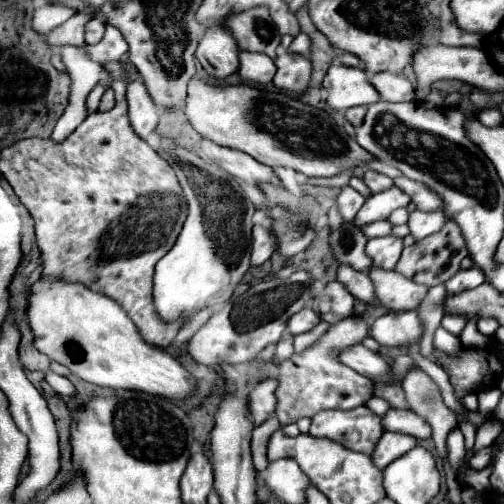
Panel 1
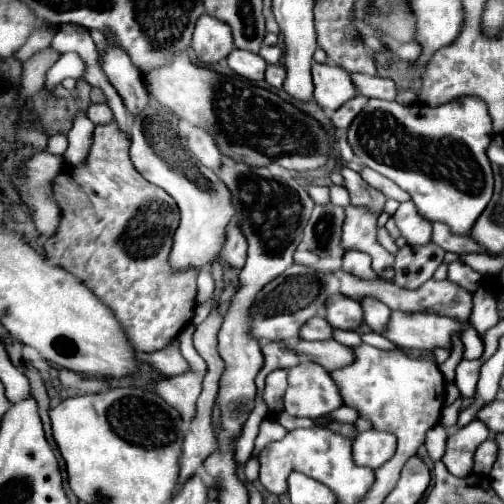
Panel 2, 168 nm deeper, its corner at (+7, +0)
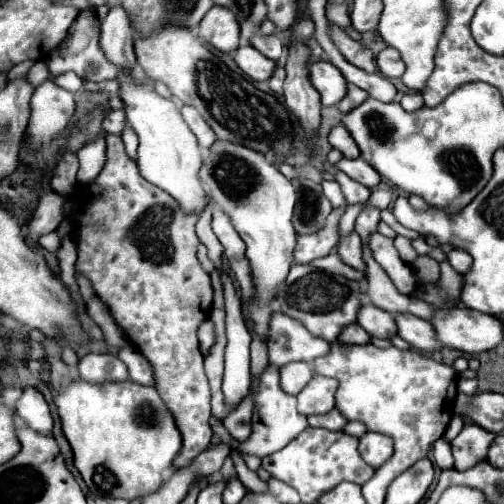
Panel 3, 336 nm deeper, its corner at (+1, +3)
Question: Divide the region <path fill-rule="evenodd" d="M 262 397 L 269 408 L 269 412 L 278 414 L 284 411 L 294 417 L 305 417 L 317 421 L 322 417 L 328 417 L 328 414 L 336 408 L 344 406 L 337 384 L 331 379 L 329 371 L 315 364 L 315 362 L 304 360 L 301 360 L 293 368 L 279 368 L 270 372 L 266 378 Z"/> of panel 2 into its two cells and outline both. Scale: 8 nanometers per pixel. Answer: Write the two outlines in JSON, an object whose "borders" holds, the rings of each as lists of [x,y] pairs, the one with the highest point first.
{"borders":[[[[304,360],[288,369],[284,412],[319,421],[340,406],[344,406],[343,399],[328,370]]],[[[279,368],[270,372],[266,378],[262,395],[269,412],[278,414],[284,411],[284,396],[288,387],[288,369]]]]}

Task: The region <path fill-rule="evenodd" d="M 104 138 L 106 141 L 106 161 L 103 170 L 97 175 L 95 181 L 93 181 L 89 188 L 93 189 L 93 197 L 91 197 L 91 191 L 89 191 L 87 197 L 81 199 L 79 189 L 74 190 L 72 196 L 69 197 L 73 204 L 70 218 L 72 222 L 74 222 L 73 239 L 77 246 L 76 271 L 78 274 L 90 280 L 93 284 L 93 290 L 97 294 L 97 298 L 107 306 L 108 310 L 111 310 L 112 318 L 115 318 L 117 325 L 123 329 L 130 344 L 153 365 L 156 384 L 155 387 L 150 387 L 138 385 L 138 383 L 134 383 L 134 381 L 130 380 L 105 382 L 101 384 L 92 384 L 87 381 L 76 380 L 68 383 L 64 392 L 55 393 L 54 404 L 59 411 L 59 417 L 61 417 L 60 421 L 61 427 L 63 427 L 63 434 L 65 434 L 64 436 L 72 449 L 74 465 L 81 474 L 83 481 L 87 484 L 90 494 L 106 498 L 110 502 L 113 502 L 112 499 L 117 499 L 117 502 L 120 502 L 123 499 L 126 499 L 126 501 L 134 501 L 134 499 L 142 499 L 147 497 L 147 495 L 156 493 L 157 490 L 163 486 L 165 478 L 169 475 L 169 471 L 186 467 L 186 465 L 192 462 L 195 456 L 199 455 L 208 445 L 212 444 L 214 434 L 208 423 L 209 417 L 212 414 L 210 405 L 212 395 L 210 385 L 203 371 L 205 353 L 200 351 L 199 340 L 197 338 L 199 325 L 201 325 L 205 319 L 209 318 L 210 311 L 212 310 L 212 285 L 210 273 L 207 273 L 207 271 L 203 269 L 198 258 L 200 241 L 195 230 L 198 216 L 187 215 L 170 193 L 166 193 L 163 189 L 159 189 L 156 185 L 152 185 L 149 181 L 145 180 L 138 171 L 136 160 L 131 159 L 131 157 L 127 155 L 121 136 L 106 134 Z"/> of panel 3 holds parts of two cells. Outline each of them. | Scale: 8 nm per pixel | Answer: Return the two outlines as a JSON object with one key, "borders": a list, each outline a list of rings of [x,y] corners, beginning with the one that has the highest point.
{"borders":[[[[106,134],[104,136],[106,141],[106,161],[101,170],[101,173],[97,175],[95,181],[91,184],[89,189],[93,189],[93,197],[91,197],[91,191],[87,193],[87,197],[81,199],[79,195],[79,189],[72,192],[72,196],[69,197],[72,202],[72,214],[71,220],[74,222],[73,239],[75,240],[75,245],[77,246],[77,262],[76,271],[78,274],[83,275],[86,279],[89,279],[93,284],[93,290],[97,294],[97,298],[108,310],[111,310],[112,318],[115,318],[117,325],[123,329],[126,338],[128,338],[130,344],[134,349],[137,349],[141,355],[147,358],[147,361],[153,365],[155,372],[155,387],[157,392],[163,399],[163,402],[167,404],[169,411],[175,419],[176,427],[179,428],[179,432],[183,438],[183,446],[181,452],[175,459],[173,464],[173,469],[180,469],[181,467],[186,467],[192,462],[195,456],[199,455],[201,451],[204,451],[208,445],[212,444],[212,438],[214,434],[210,427],[209,417],[212,414],[212,408],[210,401],[212,395],[210,392],[210,385],[203,371],[203,359],[205,353],[201,352],[199,349],[199,340],[197,338],[197,330],[199,325],[209,318],[210,311],[212,310],[212,285],[210,281],[210,273],[207,273],[201,266],[198,258],[198,248],[200,247],[199,237],[197,237],[195,226],[196,221],[198,221],[198,216],[187,215],[177,203],[177,200],[171,196],[170,193],[166,193],[163,189],[159,189],[156,185],[152,185],[149,181],[139,173],[136,160],[131,159],[125,151],[125,145],[121,140],[121,136],[116,136],[112,134]]],[[[76,380],[68,383],[64,392],[55,393],[54,404],[61,417],[63,434],[72,449],[74,465],[90,494],[110,502],[113,502],[112,499],[117,499],[117,502],[123,499],[134,501],[156,493],[163,486],[181,452],[183,438],[156,387],[138,385],[130,380],[101,384]]]]}

